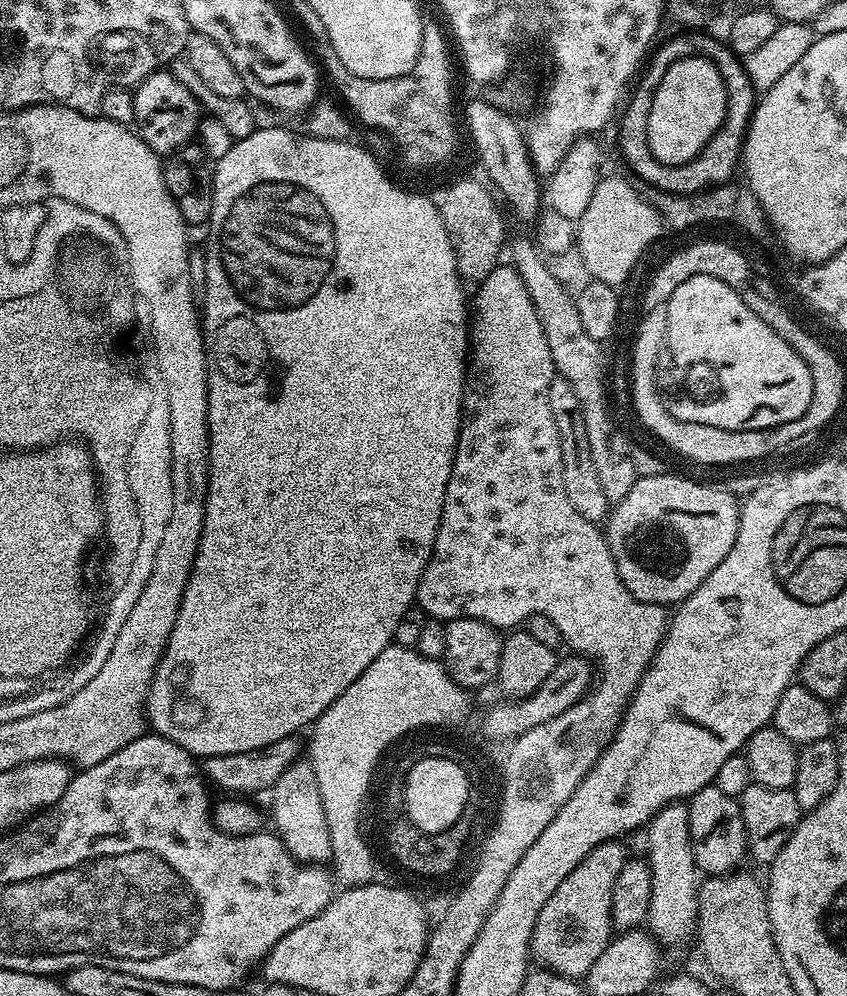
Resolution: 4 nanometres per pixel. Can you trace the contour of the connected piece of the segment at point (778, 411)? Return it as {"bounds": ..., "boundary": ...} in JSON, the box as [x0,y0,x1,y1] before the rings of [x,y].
{"bounds":[663,276,812,430],"boundary":[[[695,276],[682,282],[682,286],[678,286],[674,290],[674,294],[668,299],[666,352],[668,356],[672,355],[672,364],[680,371],[680,384],[673,386],[672,393],[669,396],[667,393],[663,397],[663,402],[668,407],[669,414],[679,420],[698,422],[706,426],[718,426],[722,430],[762,430],[763,428],[777,428],[786,422],[794,422],[794,418],[802,418],[806,406],[810,406],[812,370],[806,366],[806,362],[802,362],[800,355],[784,339],[778,334],[774,334],[774,330],[770,330],[770,326],[766,326],[766,322],[762,322],[762,318],[758,318],[758,314],[754,314],[754,310],[750,310],[750,306],[746,306],[746,302],[742,302],[738,293],[730,290],[730,286],[726,286],[726,282],[718,282],[718,278]]]}

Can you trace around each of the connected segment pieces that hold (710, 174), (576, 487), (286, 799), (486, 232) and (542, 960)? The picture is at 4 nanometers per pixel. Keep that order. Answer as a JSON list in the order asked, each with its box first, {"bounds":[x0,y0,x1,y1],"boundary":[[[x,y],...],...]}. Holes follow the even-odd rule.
[{"bounds":[657,34,758,194],"boundary":[[[690,34],[688,38],[693,44],[695,53],[705,55],[708,60],[714,62],[722,75],[723,84],[726,86],[726,114],[723,118],[723,124],[712,135],[710,142],[703,147],[690,162],[679,165],[660,165],[660,184],[657,189],[668,194],[697,194],[719,184],[727,183],[735,168],[739,167],[742,155],[744,139],[748,133],[749,122],[752,120],[753,110],[758,103],[758,93],[753,83],[750,82],[749,75],[743,66],[743,61],[736,53],[729,48],[721,39],[720,41],[708,34]],[[668,172],[676,172],[676,188],[664,180]]]},{"bounds":[550,375,610,525],"boundary":[[[558,375],[553,376],[550,382],[550,411],[554,414],[558,438],[562,442],[562,486],[566,486],[566,494],[574,505],[574,510],[578,510],[582,518],[594,525],[603,525],[610,511],[610,501],[606,494],[602,494],[602,486],[598,486],[598,473],[594,471],[594,462],[590,462],[590,442],[586,442],[586,426],[582,422],[578,394],[574,394],[574,386],[570,386],[566,378]]]},{"bounds":[270,758,331,865],"boundary":[[[301,758],[292,764],[290,770],[286,770],[286,774],[282,774],[278,782],[274,782],[274,786],[270,789],[271,796],[272,816],[270,812],[270,820],[271,823],[272,820],[276,823],[275,835],[279,836],[290,855],[305,864],[323,865],[331,861],[330,830],[326,826],[326,814],[322,814],[322,794],[318,794],[318,778],[314,778],[314,766],[311,760]]]},{"bounds":[432,178,506,288],"boundary":[[[462,178],[432,194],[433,204],[439,211],[454,248],[456,269],[461,283],[470,288],[479,287],[499,265],[498,258],[503,244],[504,247],[506,244],[506,228],[502,214],[496,208],[497,199],[494,196],[492,198],[491,191],[486,186],[485,188],[470,178]]]},{"bounds":[530,843,630,978],"boundary":[[[623,843],[599,844],[585,860],[582,860],[558,885],[558,890],[542,906],[536,919],[530,956],[537,965],[563,976],[582,978],[594,966],[602,950],[614,935],[610,918],[610,898],[614,895],[614,881],[622,866],[630,858]]]}]

